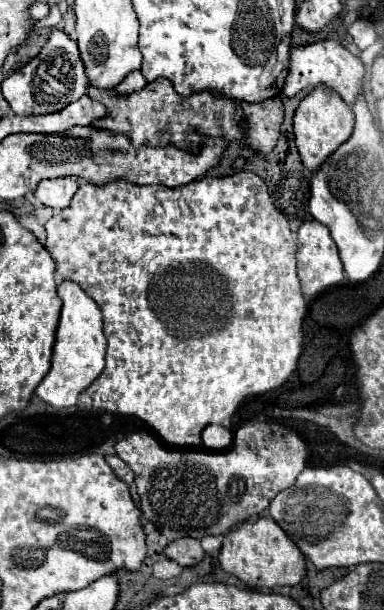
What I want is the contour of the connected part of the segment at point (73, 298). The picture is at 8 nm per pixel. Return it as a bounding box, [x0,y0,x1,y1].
[35,281,105,409]

